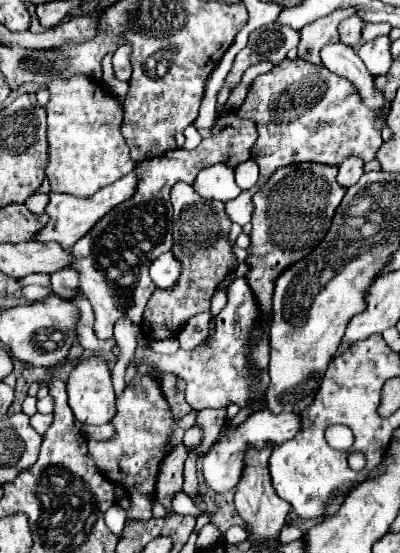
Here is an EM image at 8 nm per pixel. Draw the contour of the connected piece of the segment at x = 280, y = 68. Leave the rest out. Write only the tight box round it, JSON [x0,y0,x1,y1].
[226,58,382,226]

